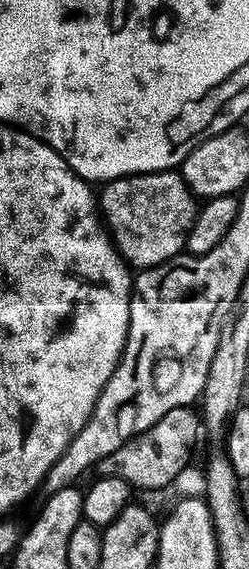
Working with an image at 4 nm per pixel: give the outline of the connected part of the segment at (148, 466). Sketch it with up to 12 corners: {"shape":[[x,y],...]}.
{"shape":[[176,407],[112,455],[97,476],[135,490],[168,488],[198,437],[199,414]]}

